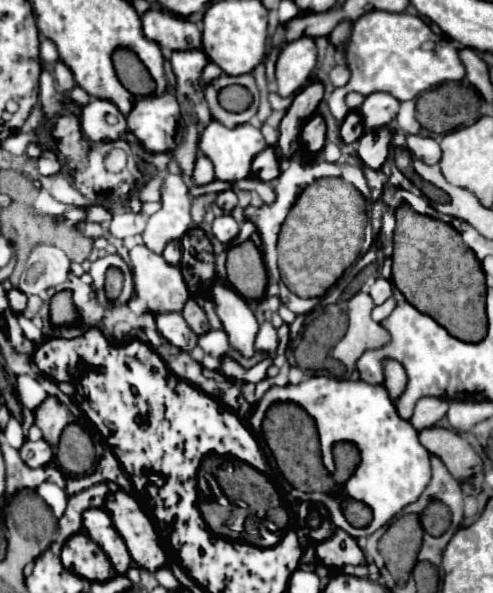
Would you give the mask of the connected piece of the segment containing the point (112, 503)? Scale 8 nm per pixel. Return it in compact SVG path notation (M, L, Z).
M122 489L110 493L106 497L104 509L110 513L114 527L126 541L126 547L140 567L148 571L156 571L164 567L166 555L158 545L156 531L150 519L142 513L140 505Z

